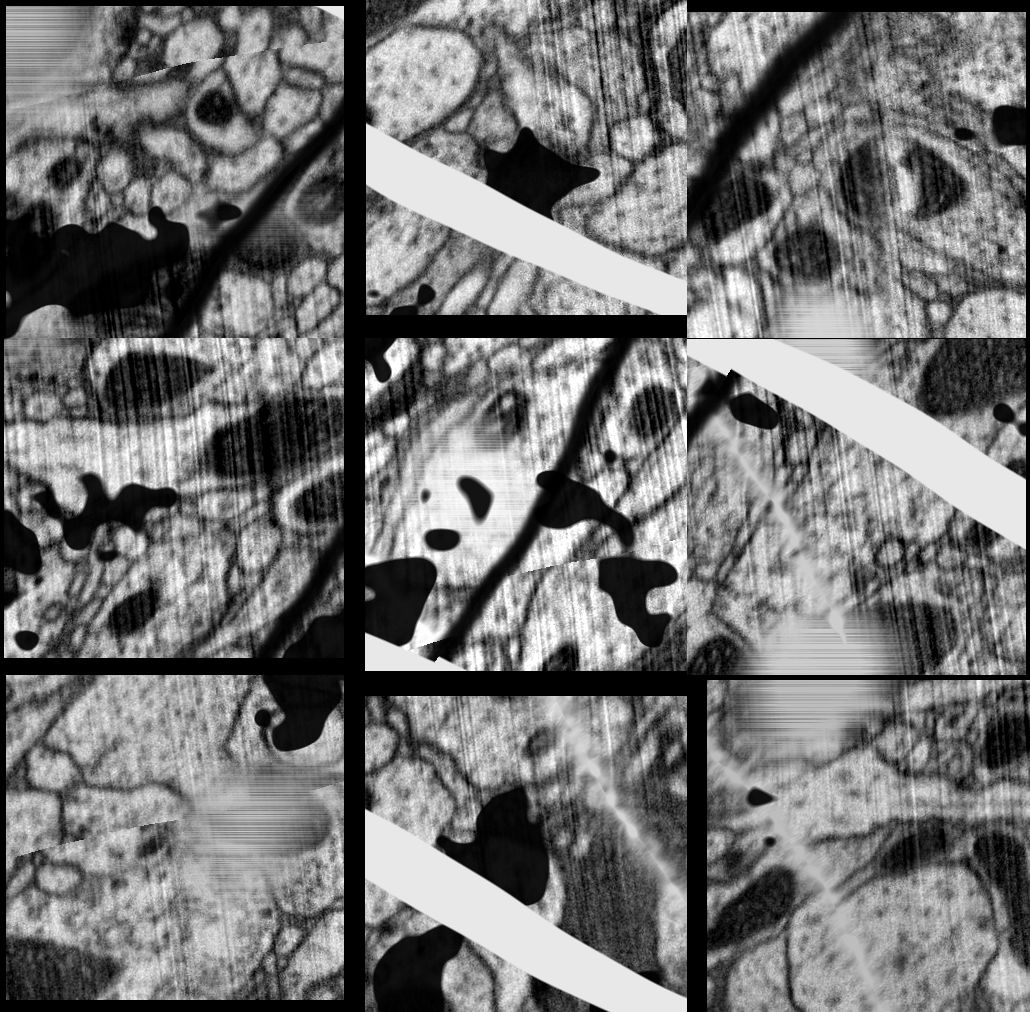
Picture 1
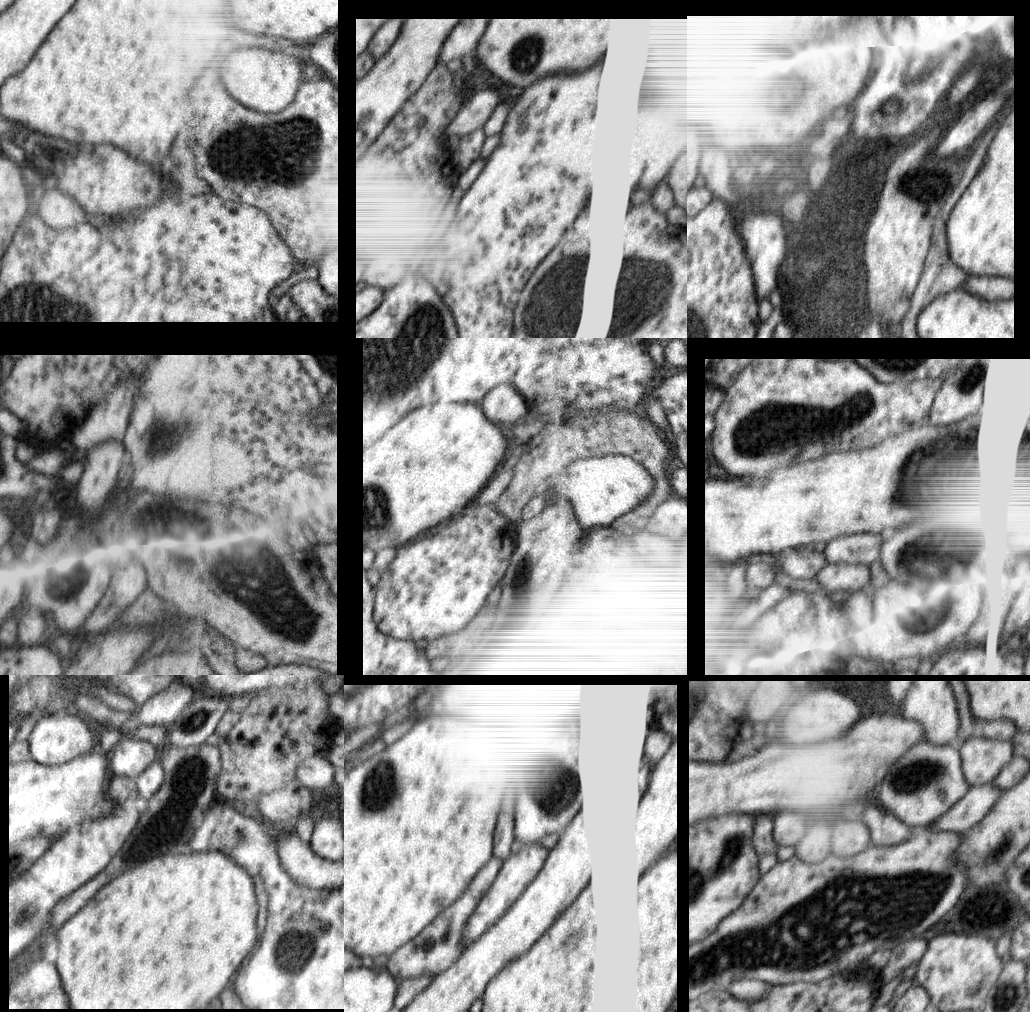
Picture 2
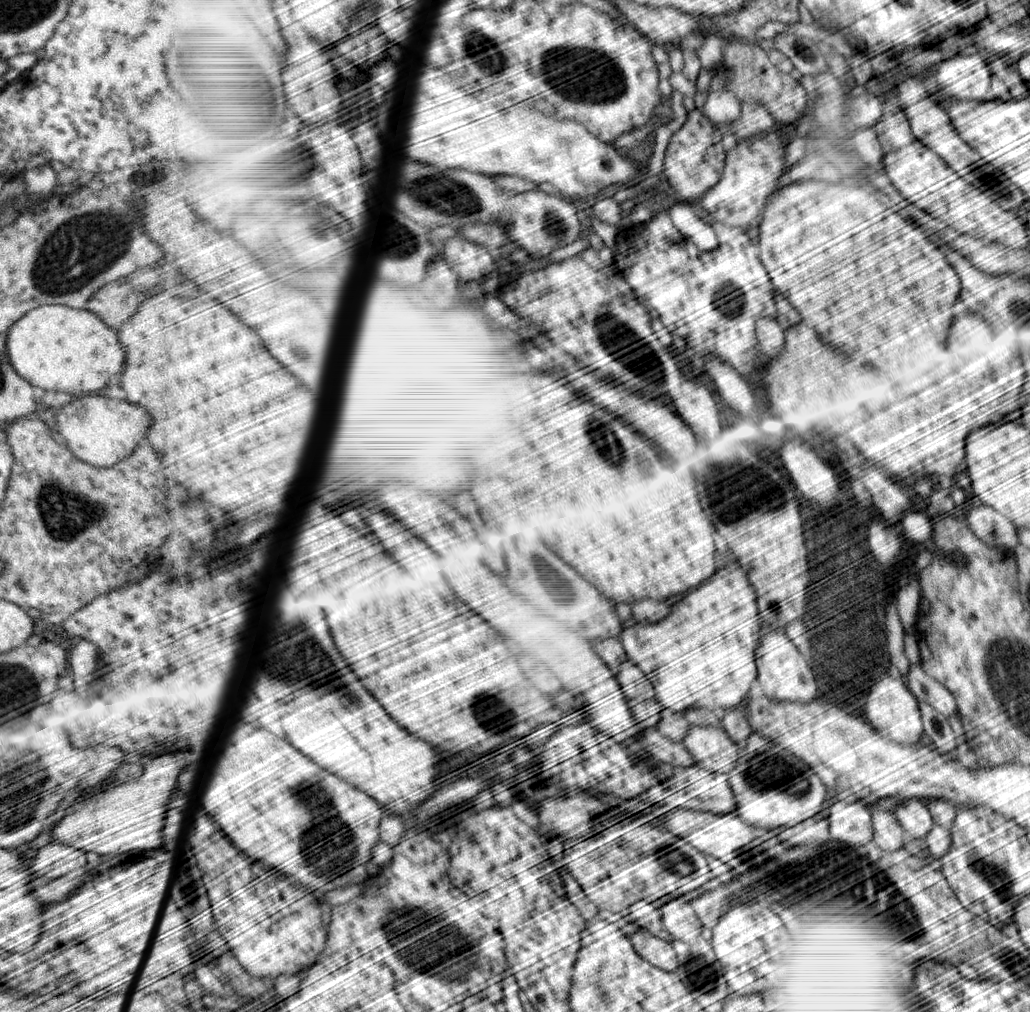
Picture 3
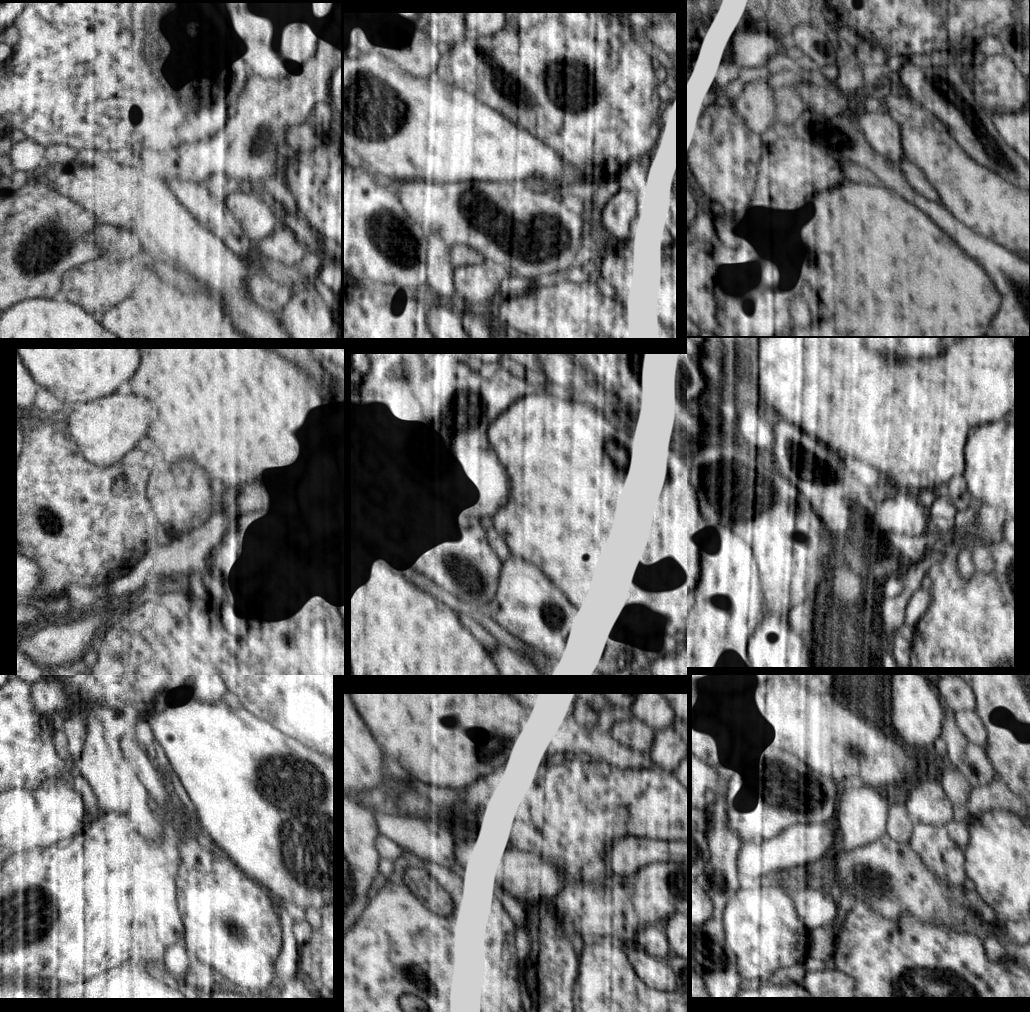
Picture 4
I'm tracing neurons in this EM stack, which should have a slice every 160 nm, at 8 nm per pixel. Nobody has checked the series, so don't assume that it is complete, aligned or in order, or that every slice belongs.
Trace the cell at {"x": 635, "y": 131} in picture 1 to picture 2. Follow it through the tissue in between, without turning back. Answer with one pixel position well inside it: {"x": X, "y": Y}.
{"x": 675, "y": 517}

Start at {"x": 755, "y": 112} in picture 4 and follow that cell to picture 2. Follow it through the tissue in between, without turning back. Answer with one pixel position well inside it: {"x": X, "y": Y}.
{"x": 315, "y": 773}

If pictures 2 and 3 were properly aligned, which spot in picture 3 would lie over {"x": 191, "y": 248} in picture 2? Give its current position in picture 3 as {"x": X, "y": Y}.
{"x": 180, "y": 611}

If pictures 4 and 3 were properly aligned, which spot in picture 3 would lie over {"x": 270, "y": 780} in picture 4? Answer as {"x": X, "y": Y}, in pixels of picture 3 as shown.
{"x": 282, "y": 789}

